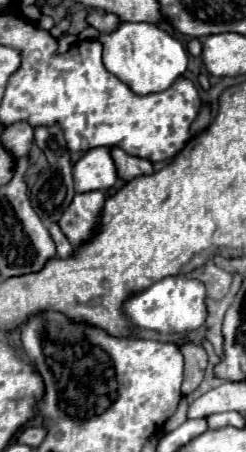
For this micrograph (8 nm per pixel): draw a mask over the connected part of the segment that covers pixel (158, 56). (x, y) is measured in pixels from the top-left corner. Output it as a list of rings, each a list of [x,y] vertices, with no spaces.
[[[121,23],[115,31],[101,35],[99,41],[103,43],[103,63],[105,67],[125,85],[131,87],[137,95],[165,91],[179,75],[187,69],[187,53],[183,45],[163,31],[155,23]]]

